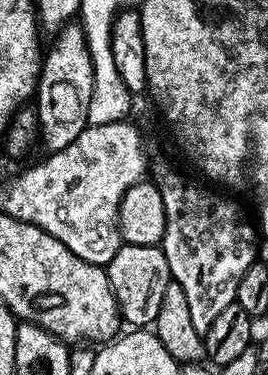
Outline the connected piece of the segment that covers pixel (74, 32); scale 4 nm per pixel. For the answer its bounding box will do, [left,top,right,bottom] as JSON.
[35,20,94,152]

